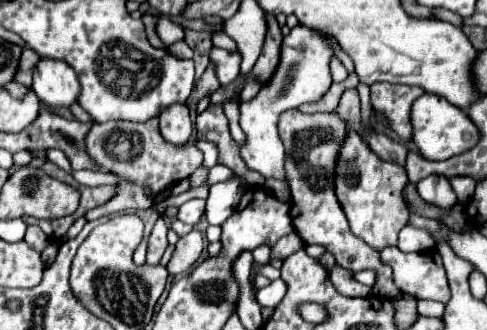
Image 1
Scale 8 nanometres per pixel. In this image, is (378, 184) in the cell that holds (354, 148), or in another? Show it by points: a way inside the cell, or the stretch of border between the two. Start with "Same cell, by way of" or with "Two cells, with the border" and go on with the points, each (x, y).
Same cell, by way of (361, 165)

